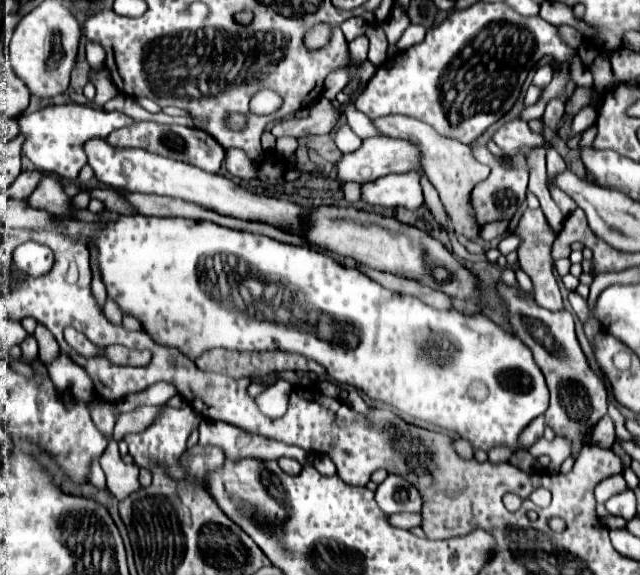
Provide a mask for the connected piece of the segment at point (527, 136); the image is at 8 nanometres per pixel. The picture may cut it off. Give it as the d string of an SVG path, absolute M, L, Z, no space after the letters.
M513 118L507 124L503 124L491 138L505 154L513 156L515 152L519 152L523 146L543 146L545 138L543 136L535 136L535 132L529 132L527 122Z

